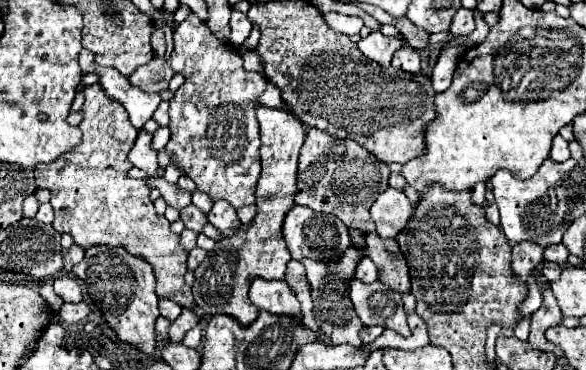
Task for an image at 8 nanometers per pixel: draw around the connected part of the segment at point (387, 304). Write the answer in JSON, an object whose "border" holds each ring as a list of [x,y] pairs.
{"border":[[[355,278],[351,280],[347,292],[357,316],[365,326],[383,326],[399,332],[405,338],[411,336],[399,292],[389,290],[385,284],[379,284],[379,280],[365,284]]]}

